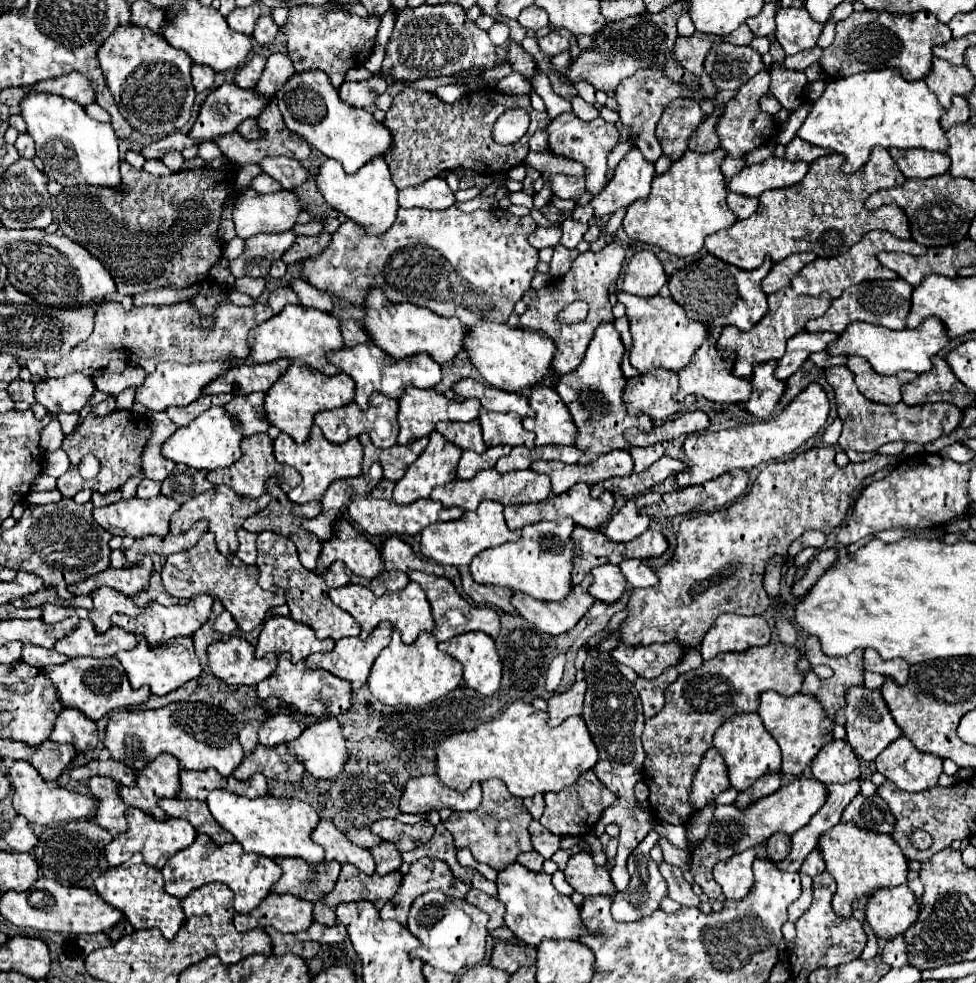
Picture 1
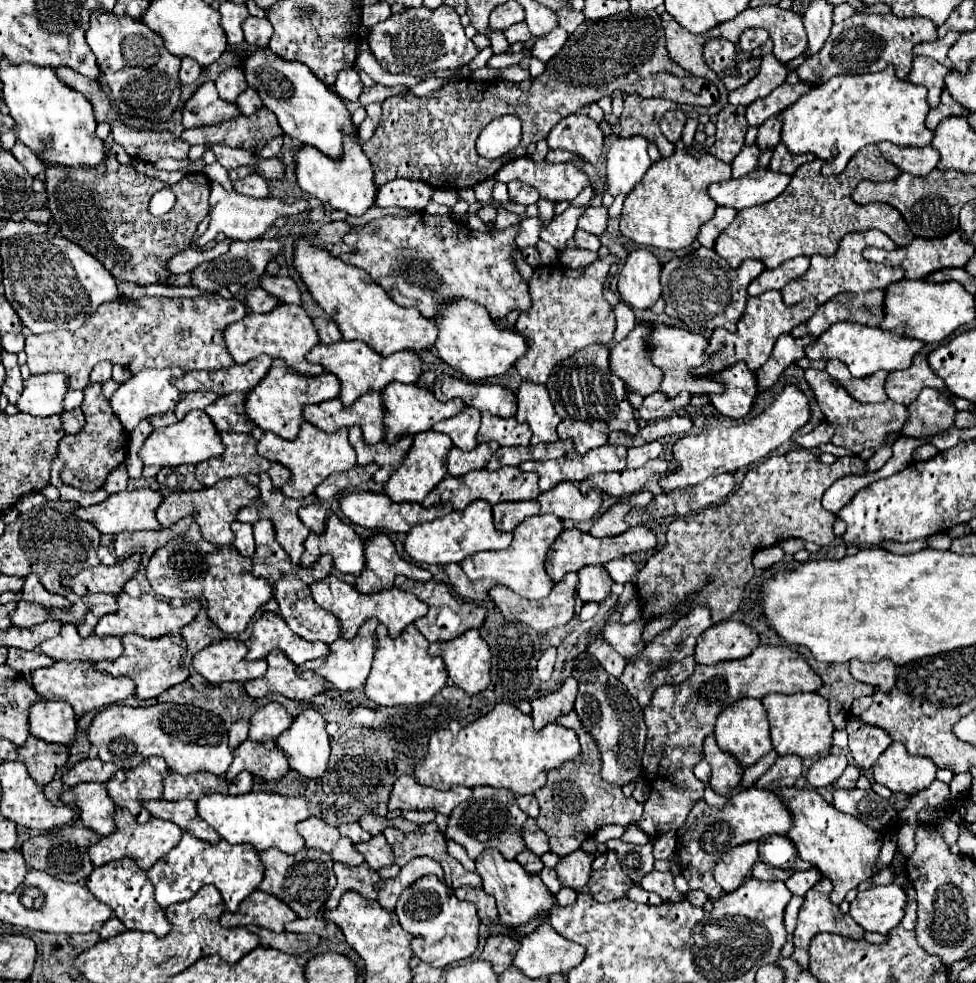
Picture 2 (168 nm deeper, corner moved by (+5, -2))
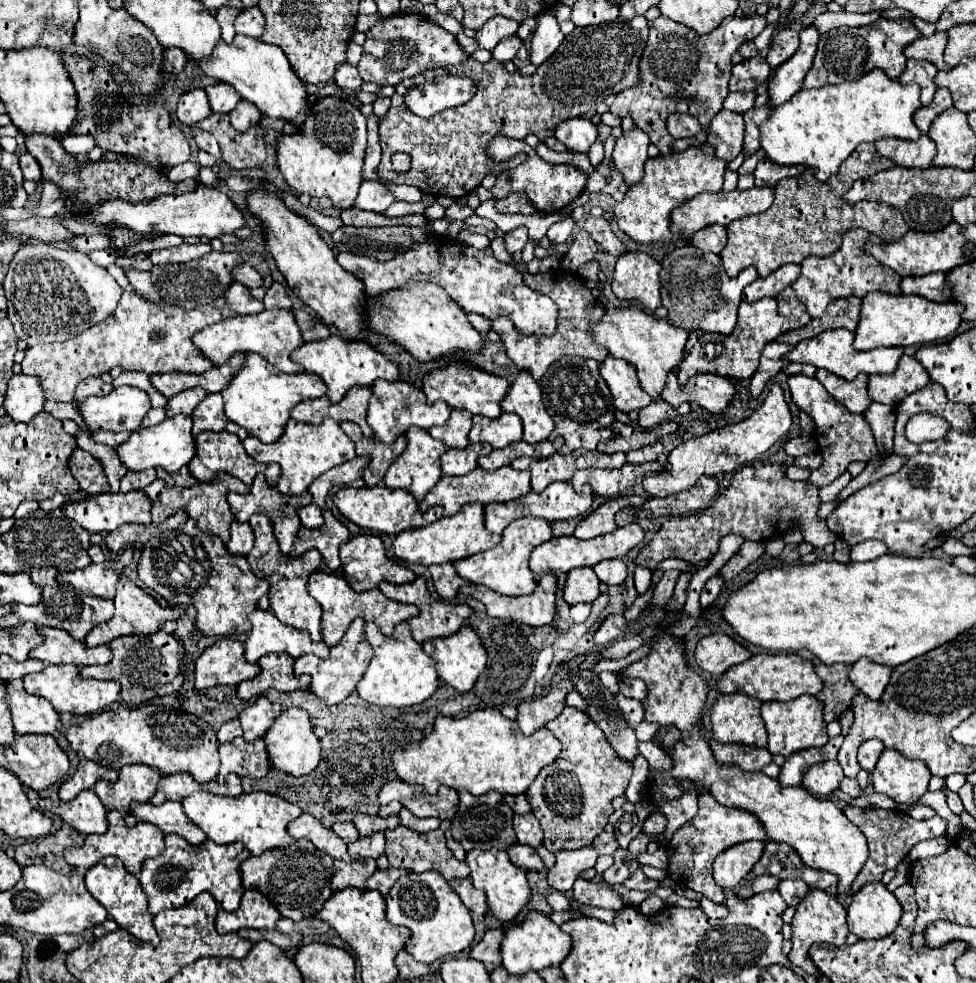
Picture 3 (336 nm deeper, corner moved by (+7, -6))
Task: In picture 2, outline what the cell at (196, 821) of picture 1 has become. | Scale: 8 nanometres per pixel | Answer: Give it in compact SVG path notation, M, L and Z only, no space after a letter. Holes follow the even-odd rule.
M149 800L149 802L143 802L143 806L151 812L151 816L169 820L199 840L205 840L209 844L217 844L221 840L219 834L207 822L199 820L199 814L195 812L195 802L191 800L179 800L179 802Z

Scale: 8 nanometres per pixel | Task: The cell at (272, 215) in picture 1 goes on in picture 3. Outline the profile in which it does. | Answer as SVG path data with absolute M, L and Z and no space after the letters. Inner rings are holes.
M201 184L193 192L185 194L171 194L171 196L159 196L141 204L129 204L123 200L109 200L93 210L93 220L99 224L123 224L127 228L133 228L137 232L149 232L159 230L163 234L179 234L183 238L187 236L199 236L199 238L219 238L223 234L235 234L239 228L245 226L243 212L231 202L231 198L221 190L211 190Z

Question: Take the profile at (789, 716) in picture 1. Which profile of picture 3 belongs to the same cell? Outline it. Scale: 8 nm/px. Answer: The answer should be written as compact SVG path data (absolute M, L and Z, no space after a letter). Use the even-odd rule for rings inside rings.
M799 696L789 702L763 702L761 716L765 720L767 732L769 732L769 746L767 750L771 754L789 756L807 748L821 748L829 742L827 736L827 724L823 722L823 706L815 696Z

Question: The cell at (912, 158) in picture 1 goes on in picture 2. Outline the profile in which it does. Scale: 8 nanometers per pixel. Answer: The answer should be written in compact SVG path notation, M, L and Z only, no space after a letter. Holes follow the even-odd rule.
M881 142L877 146L891 164L915 176L927 176L939 162L939 152L931 146L895 146L891 142Z

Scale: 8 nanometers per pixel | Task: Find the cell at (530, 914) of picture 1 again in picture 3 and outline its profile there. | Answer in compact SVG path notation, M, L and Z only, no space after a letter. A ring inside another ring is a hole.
M491 848L491 850L471 850L465 858L467 866L471 868L473 886L487 894L489 910L503 922L511 922L531 900L531 888L527 884L527 872L511 864L507 852Z

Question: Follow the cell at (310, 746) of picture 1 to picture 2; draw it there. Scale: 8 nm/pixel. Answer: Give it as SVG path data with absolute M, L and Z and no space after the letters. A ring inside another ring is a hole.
M307 708L299 716L295 716L291 726L285 732L281 732L275 742L277 742L277 748L285 754L289 768L299 772L301 776L319 778L327 770L327 760L329 760L329 752L331 752L329 736L325 732L323 716L319 712L315 712L313 708Z

